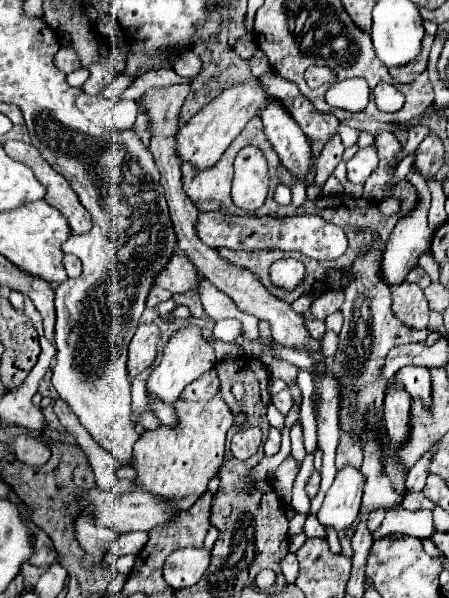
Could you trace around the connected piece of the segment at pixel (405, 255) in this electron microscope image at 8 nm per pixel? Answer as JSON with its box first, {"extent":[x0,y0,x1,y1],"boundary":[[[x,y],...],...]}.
{"extent":[383,170,433,284],"boundary":[[[412,170],[408,175],[408,180],[413,184],[419,194],[419,206],[413,210],[411,216],[405,216],[397,222],[395,230],[391,232],[391,238],[389,242],[385,244],[385,254],[383,254],[383,274],[387,280],[391,280],[391,284],[401,284],[403,278],[407,276],[407,272],[411,268],[417,266],[417,258],[421,252],[429,250],[429,244],[431,244],[431,236],[433,232],[429,230],[427,226],[428,212],[431,205],[431,193],[426,184],[425,179],[416,171]]]}

